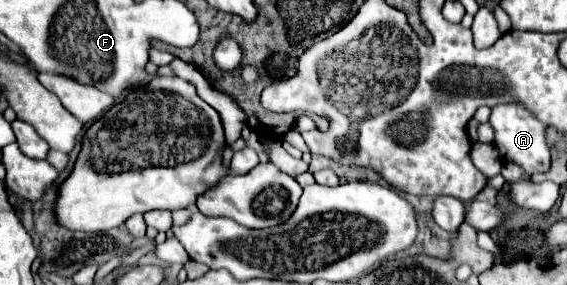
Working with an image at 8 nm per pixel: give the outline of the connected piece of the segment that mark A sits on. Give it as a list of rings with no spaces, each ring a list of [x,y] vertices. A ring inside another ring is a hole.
[[[496,105],[492,107],[490,125],[494,129],[494,145],[506,163],[514,163],[524,169],[526,175],[544,173],[550,169],[550,149],[546,145],[546,127],[522,105]]]

